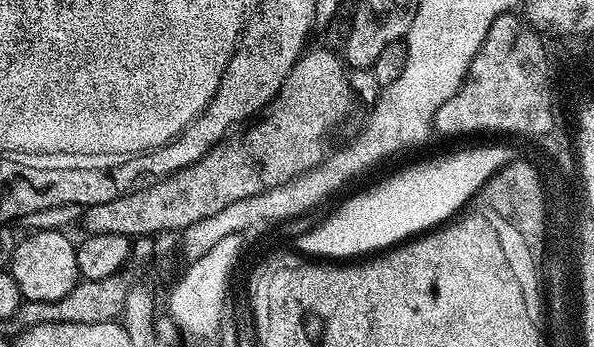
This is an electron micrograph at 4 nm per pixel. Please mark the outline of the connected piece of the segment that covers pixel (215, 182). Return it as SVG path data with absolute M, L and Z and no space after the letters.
M311 49L302 52L295 67L291 67L283 87L279 87L272 101L265 106L263 115L237 131L242 133L234 132L226 136L224 141L207 150L195 163L176 169L174 173L164 174L160 179L154 180L157 181L154 185L149 185L146 189L137 187L107 203L88 206L81 217L84 232L145 239L151 235L148 233L161 233L164 229L180 231L191 227L191 223L199 223L199 219L205 219L207 215L223 211L223 207L236 203L239 199L266 193L271 187L279 187L318 165L327 153L325 136L328 135L329 128L348 111L349 104L353 101L353 93L349 90L350 74L344 60L338 54L336 57L329 49Z

